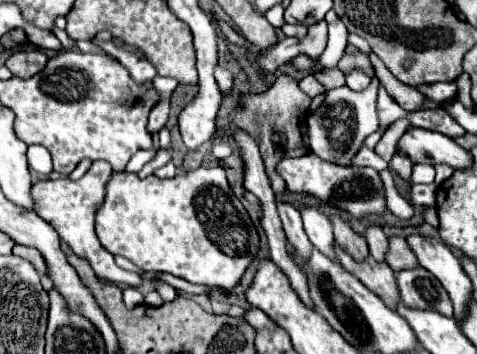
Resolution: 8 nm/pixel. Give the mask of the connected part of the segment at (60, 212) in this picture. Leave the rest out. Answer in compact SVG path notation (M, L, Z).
M96 161L92 163L92 167L86 171L86 175L78 181L70 181L68 177L62 179L46 179L46 181L38 181L32 185L32 199L36 201L34 213L38 213L46 223L50 223L62 241L66 241L70 245L70 249L88 259L94 273L104 279L104 281L112 281L112 283L124 283L124 285L140 285L142 277L140 273L132 273L126 269L120 269L114 263L114 255L110 251L106 251L102 247L102 243L96 237L94 231L94 221L96 221L96 211L100 207L100 203L104 203L104 195L106 195L106 183L112 177L112 167L104 161Z

